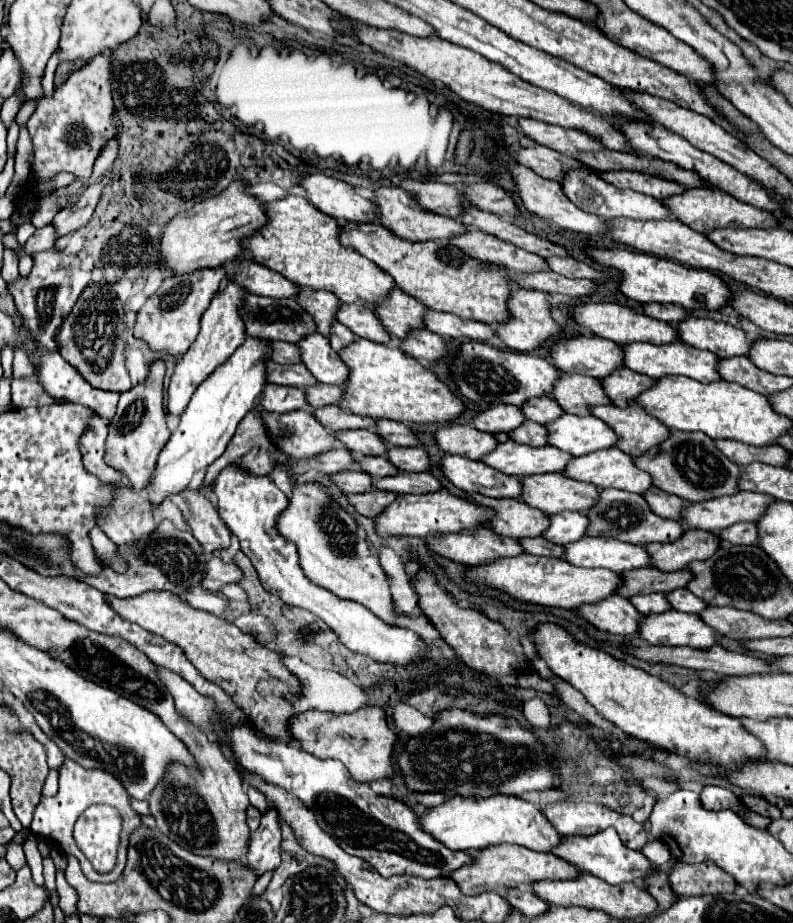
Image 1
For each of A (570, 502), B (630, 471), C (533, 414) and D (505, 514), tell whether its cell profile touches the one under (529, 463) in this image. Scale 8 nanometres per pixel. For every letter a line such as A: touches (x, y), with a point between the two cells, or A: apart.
A: touches (542, 473)
B: touches (568, 464)
C: apart
D: apart

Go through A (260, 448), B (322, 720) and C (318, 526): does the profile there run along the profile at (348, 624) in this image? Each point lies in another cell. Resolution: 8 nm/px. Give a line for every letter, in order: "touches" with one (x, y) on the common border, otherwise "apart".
A: touches (241, 466)
B: apart
C: touches (318, 584)

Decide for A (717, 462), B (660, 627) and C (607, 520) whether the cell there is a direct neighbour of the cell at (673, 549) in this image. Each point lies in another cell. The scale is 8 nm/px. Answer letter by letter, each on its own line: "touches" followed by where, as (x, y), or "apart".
A: apart
B: apart
C: touches (667, 541)

